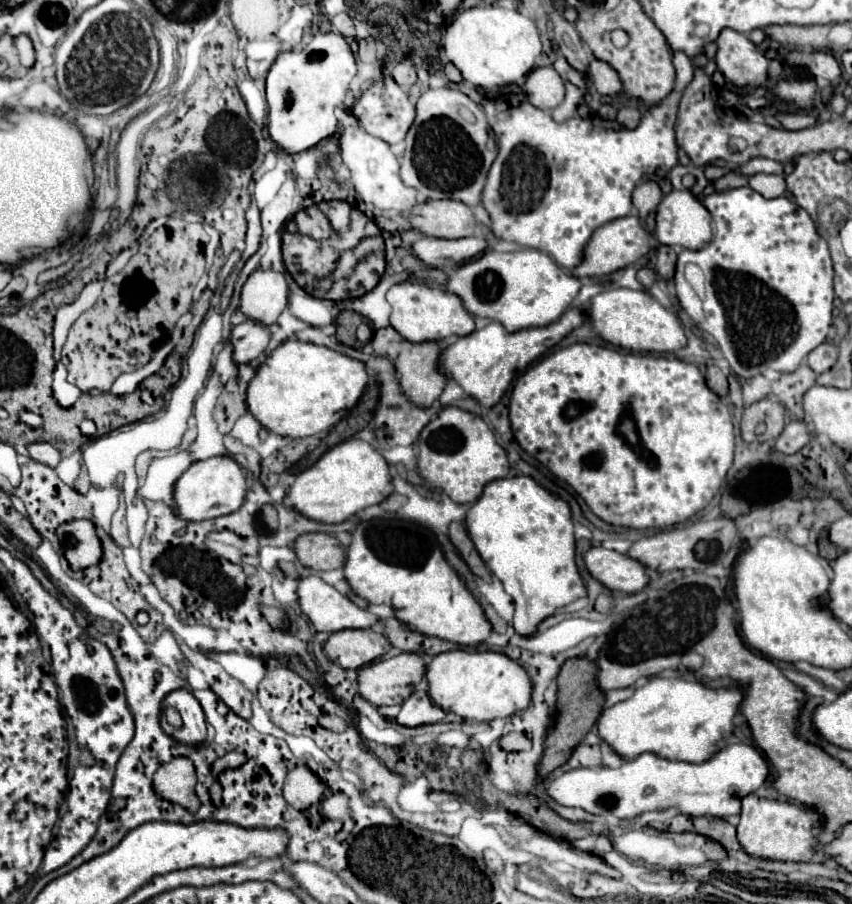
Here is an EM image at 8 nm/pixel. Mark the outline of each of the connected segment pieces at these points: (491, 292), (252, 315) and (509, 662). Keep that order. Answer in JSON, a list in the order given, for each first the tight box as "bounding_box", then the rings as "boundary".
[{"bounding_box":[445,249,583,333],"boundary":[[[519,249],[519,251],[509,251],[509,253],[499,253],[499,251],[485,251],[481,257],[475,257],[461,267],[457,267],[451,275],[449,281],[445,283],[445,291],[453,293],[461,299],[463,307],[473,315],[473,317],[487,317],[487,319],[497,319],[509,333],[521,331],[521,329],[531,329],[531,327],[545,327],[553,321],[557,321],[573,303],[577,297],[579,289],[583,283],[569,273],[565,273],[547,253],[537,251],[537,249]]]},{"bounding_box":[241,271,287,327],"boundary":[[[261,271],[249,275],[241,289],[241,313],[265,327],[273,325],[287,307],[287,281],[281,273]]]},{"bounding_box":[425,651,531,721],"boundary":[[[447,651],[435,655],[425,667],[431,701],[445,713],[455,713],[465,721],[493,721],[525,709],[531,701],[531,683],[527,671],[503,653],[491,651]]]}]

